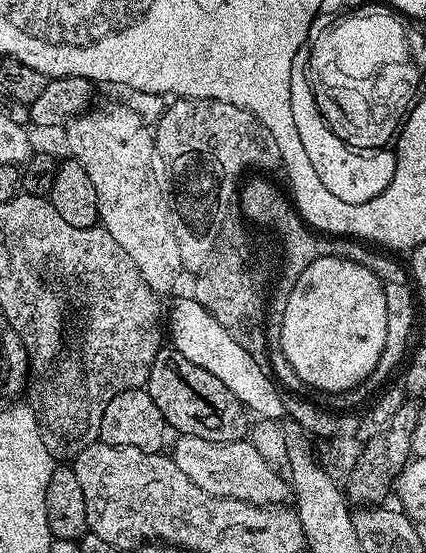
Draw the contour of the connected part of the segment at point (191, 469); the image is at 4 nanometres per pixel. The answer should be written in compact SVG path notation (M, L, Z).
M178 435L175 440L172 458L176 469L180 469L180 473L184 473L188 481L192 481L192 485L200 485L204 493L255 503L257 507L282 505L291 498L292 488L289 482L274 472L272 465L268 465L268 461L264 461L264 457L256 453L249 441L237 439L231 443L217 443L191 435Z

